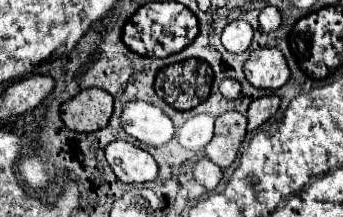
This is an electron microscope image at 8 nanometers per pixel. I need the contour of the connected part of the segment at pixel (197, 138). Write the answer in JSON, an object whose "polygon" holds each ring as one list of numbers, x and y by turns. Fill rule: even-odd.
{"polygon":[[195,115,191,119,187,119,179,129,177,129,177,139,179,143,189,149,189,151,203,151,205,145,211,141,213,137,213,123,215,117,213,115]]}

